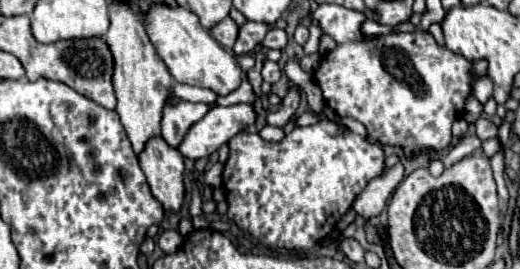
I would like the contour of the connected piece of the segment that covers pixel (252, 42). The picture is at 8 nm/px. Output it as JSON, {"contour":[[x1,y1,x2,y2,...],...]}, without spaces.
{"contour":[[280,18,276,24,258,24,258,22,246,22,244,26,240,26,240,34,238,34,238,40,236,40,236,44,234,44,234,54,236,56,240,56,240,54,250,54,250,52,254,52,258,46,260,46,260,42,264,40,264,36,266,36,266,32,270,30,270,28,280,28,285,29,287,23,285,19]]}

